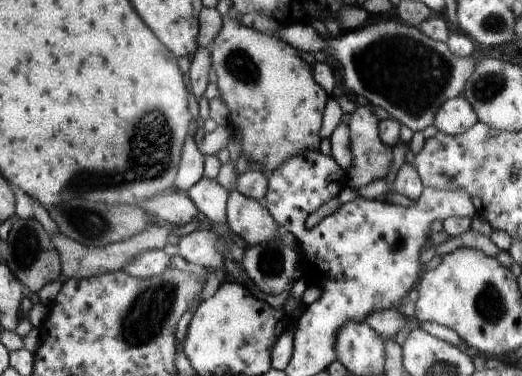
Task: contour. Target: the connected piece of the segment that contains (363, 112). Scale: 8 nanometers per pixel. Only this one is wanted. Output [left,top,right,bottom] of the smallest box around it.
[344,104,392,191]

